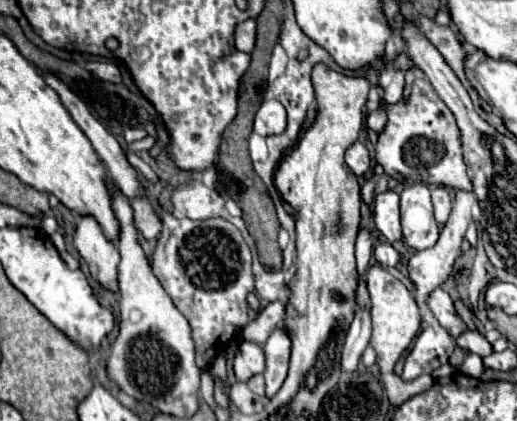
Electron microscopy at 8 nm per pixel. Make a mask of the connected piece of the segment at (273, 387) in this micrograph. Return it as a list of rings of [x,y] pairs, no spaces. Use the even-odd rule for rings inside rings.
[[[277,325],[267,343],[263,345],[265,353],[265,383],[267,383],[267,399],[271,399],[283,385],[287,377],[287,365],[291,357],[291,337],[287,337],[287,329]]]

